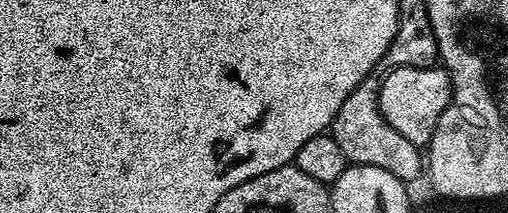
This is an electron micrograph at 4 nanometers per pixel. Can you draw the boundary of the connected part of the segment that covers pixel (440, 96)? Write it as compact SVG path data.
M443 66L431 68L396 68L394 72L385 72L379 94L379 110L383 118L407 142L418 146L428 146L435 130L439 126L439 118L453 97L453 83L449 72Z

